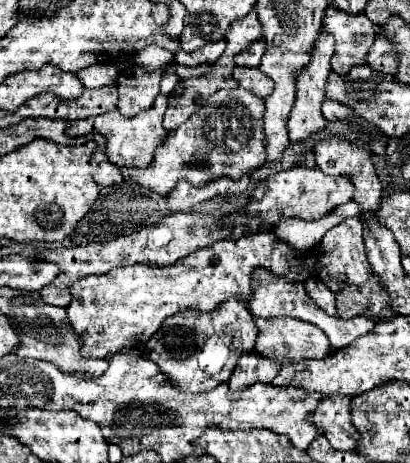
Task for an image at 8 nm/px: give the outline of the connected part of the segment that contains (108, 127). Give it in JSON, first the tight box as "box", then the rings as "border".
{"box":[66,95,168,169],"border":[[[158,95],[152,109],[148,109],[146,113],[138,113],[132,119],[126,119],[120,111],[106,111],[104,115],[68,121],[66,135],[80,137],[80,135],[88,135],[88,133],[100,133],[106,137],[106,155],[114,165],[118,165],[118,167],[128,165],[128,167],[142,167],[144,169],[146,165],[150,165],[154,149],[162,143],[162,137],[166,137],[166,131],[162,129],[162,117],[164,117],[166,105],[168,105],[168,97]]]}

